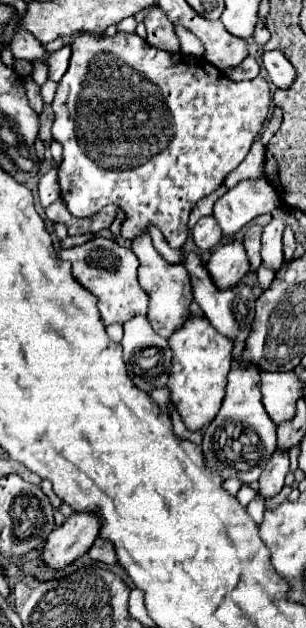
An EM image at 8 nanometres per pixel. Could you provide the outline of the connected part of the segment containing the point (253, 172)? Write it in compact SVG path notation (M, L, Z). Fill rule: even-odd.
M256 140L248 152L248 156L244 158L244 162L232 170L226 176L226 188L234 188L234 184L238 184L240 180L248 180L248 178L264 178L264 162L266 162L266 150L262 146L260 140Z

